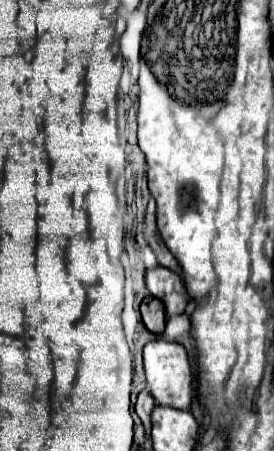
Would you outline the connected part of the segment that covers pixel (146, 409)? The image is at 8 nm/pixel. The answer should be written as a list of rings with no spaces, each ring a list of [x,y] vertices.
[[[141,391],[139,397],[137,397],[137,403],[135,403],[135,411],[137,411],[139,419],[143,421],[147,435],[151,431],[151,413],[153,413],[153,407],[155,407],[155,399],[151,397],[151,393],[149,391]]]

